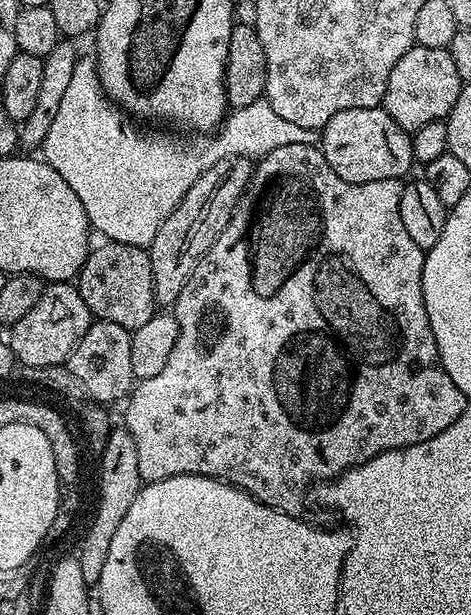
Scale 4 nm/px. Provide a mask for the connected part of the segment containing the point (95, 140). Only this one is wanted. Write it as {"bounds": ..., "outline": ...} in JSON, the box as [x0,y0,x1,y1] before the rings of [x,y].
{"bounds":[43,58,319,248],"outline":[[[78,58],[75,73],[71,73],[71,85],[67,85],[63,93],[55,121],[51,121],[51,129],[45,138],[43,158],[51,165],[51,169],[55,169],[55,173],[59,173],[59,177],[63,177],[63,181],[67,181],[67,185],[71,185],[71,189],[75,189],[75,197],[83,201],[89,226],[96,234],[98,231],[105,235],[101,237],[110,243],[144,248],[155,241],[159,225],[163,225],[187,189],[191,189],[191,185],[195,185],[195,181],[199,181],[207,169],[238,157],[260,157],[271,153],[271,149],[279,149],[279,145],[314,145],[319,139],[317,131],[303,129],[303,125],[291,125],[291,121],[279,117],[279,113],[275,113],[275,109],[271,109],[264,98],[246,107],[236,108],[208,137],[180,139],[177,135],[148,135],[145,131],[136,131],[133,126],[134,120],[105,96],[97,76],[96,58]]]}

